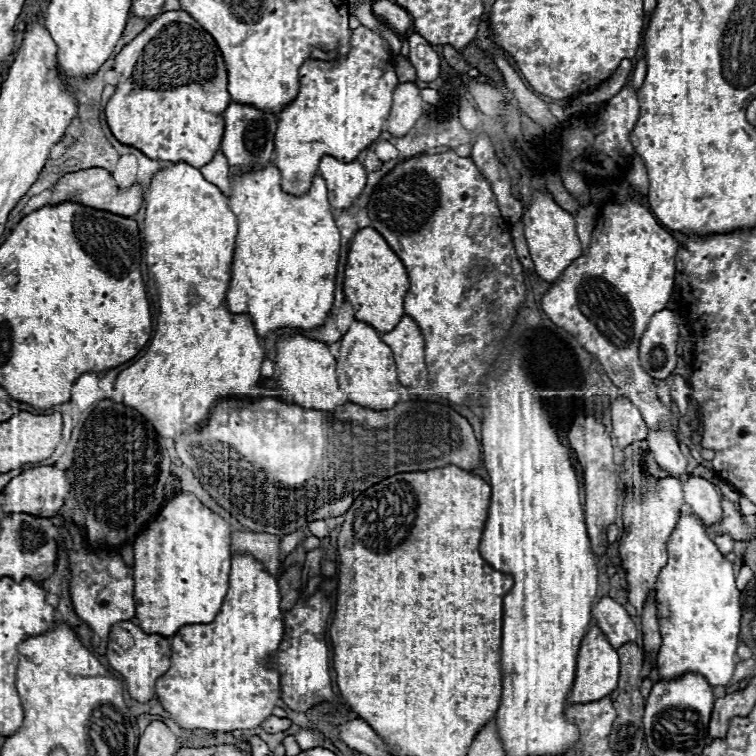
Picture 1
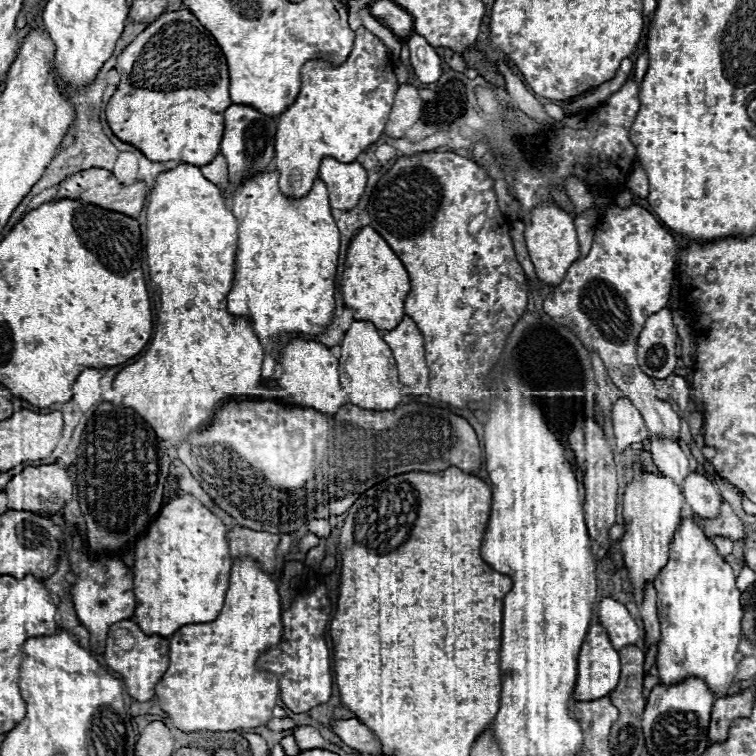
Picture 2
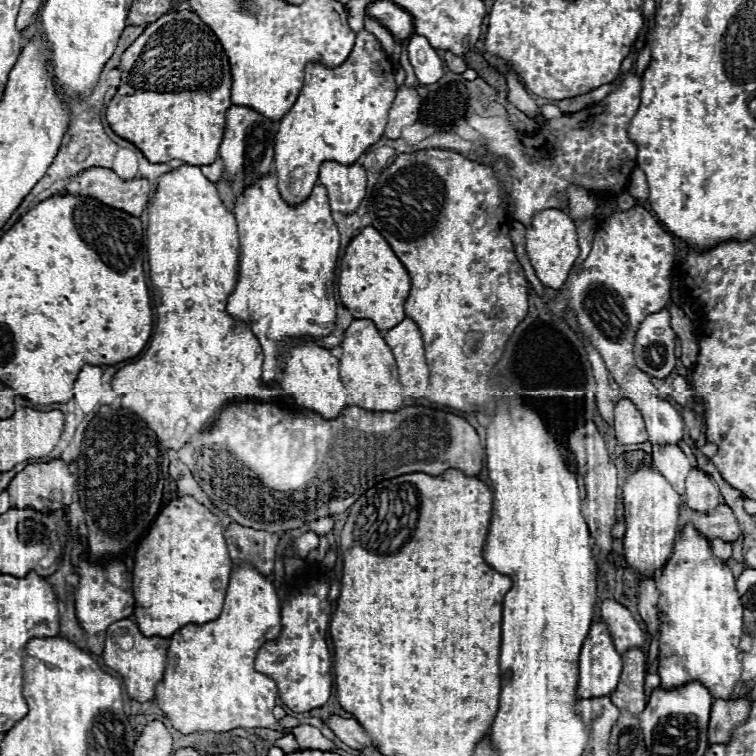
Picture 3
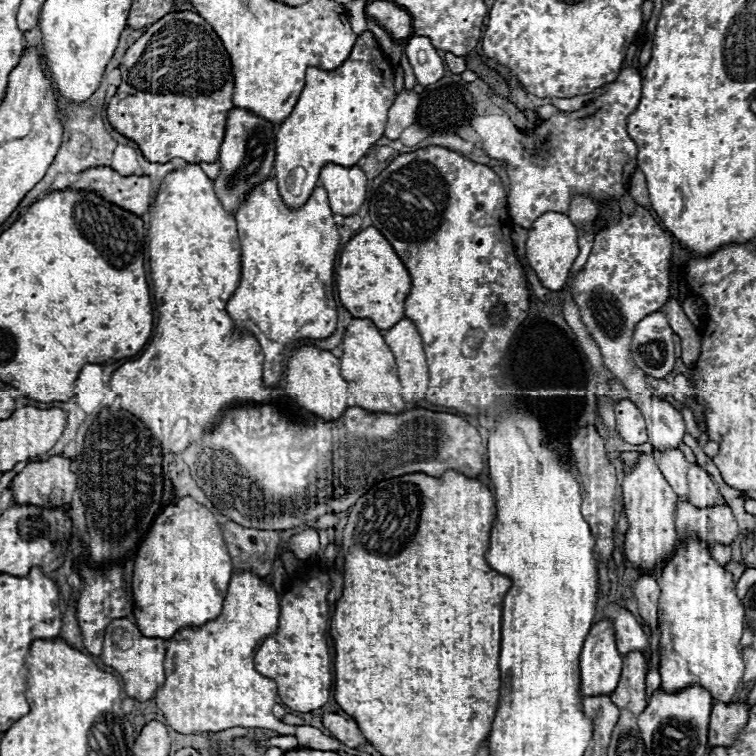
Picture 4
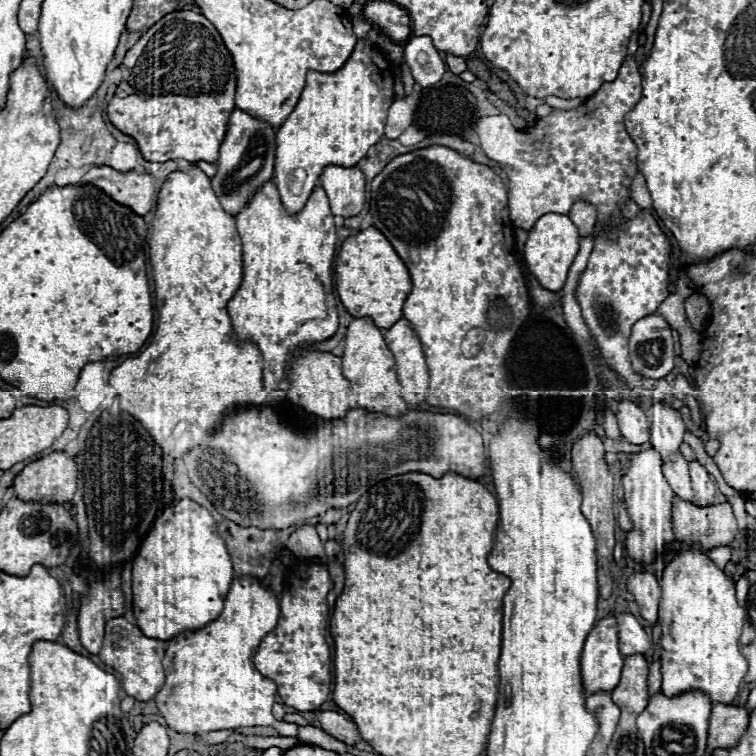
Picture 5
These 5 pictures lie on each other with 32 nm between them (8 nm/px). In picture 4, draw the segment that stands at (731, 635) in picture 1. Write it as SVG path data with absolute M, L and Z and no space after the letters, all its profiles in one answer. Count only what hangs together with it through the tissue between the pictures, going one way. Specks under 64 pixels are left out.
M696 534L678 540L674 556L666 562L660 586L660 676L664 692L678 692L690 684L706 688L714 700L730 702L744 674L740 636L744 630L744 606L736 596L732 574L720 566L706 542Z

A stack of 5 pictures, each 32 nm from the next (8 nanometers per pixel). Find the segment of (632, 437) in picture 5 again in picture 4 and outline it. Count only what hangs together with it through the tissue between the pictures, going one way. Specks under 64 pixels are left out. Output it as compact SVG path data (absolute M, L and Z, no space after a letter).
M620 400L614 412L616 412L616 430L622 442L628 442L628 444L648 442L644 416L630 400Z

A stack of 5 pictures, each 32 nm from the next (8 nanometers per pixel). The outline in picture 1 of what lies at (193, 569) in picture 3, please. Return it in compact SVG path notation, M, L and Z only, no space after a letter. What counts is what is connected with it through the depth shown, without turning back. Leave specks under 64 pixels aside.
M178 494L133 542L136 620L146 634L172 636L186 624L214 620L228 590L230 526L194 494Z

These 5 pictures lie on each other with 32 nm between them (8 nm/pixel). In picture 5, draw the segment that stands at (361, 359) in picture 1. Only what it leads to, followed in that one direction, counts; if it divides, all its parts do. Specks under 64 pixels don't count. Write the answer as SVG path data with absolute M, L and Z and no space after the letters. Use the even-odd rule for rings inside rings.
M356 318L348 326L342 358L342 371L346 379L350 380L350 409L356 405L366 408L370 412L382 412L388 416L402 416L408 412L408 406L402 398L400 384L396 380L396 364L394 356L384 344L382 332L374 326L370 318ZM380 362L380 364L378 364Z

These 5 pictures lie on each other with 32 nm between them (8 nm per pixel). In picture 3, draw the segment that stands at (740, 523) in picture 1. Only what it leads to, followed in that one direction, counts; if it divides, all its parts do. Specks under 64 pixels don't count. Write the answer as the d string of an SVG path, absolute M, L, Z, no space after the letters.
M720 504L718 510L710 516L706 514L698 514L694 510L686 510L682 508L680 510L680 528L682 524L694 524L708 540L714 540L714 538L720 538L720 540L738 540L742 536L742 530L740 530L740 524L736 520L736 516L732 514L730 506L728 504Z

